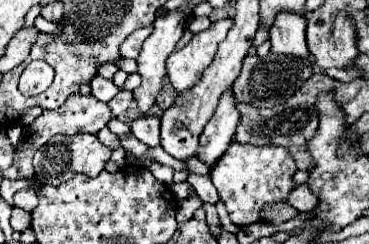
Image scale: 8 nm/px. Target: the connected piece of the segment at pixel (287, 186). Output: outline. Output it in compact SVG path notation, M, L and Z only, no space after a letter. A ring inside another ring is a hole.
M233 141L227 153L211 169L211 179L219 191L221 201L227 207L231 221L237 227L247 227L259 221L259 213L265 209L265 205L287 201L289 193L295 189L295 181L293 181L295 171L297 171L295 161L289 155L289 151L283 147L235 145Z

